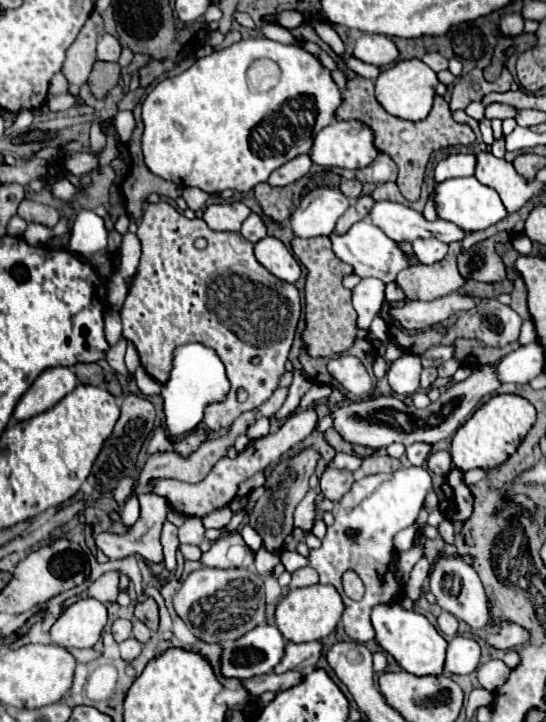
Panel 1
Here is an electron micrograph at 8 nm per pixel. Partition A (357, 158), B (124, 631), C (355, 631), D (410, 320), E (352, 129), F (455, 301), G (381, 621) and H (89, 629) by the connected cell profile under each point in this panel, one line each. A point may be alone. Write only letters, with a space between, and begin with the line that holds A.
A E
B
C
D F
G
H

